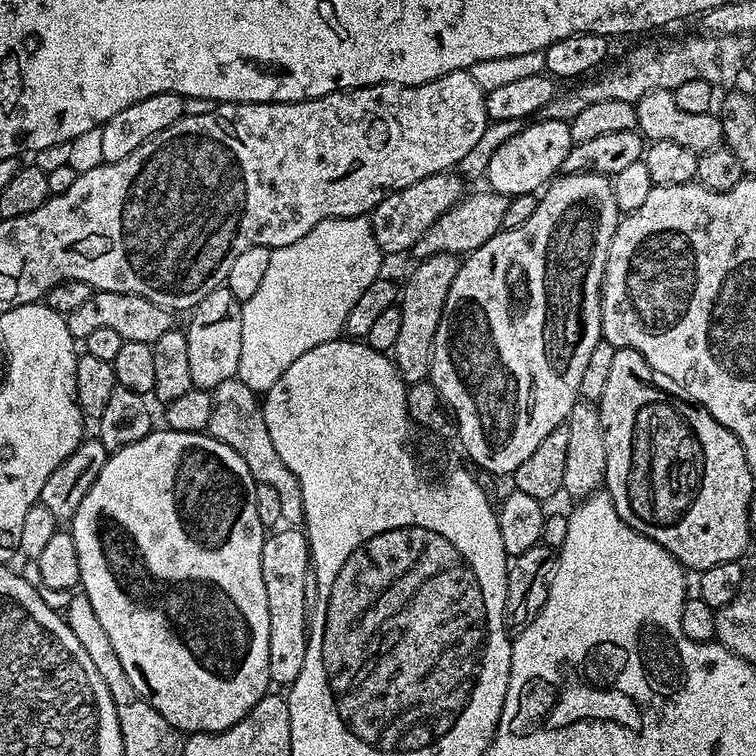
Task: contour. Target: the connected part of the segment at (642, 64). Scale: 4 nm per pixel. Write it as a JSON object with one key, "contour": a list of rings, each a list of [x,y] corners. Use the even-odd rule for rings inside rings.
{"contour":[[[703,35],[688,36],[681,44],[672,44],[669,48],[662,49],[657,56],[636,56],[629,64],[620,64],[609,72],[601,71],[592,78],[597,80],[589,79],[584,82],[589,84],[581,83],[579,86],[569,87],[572,88],[569,92],[561,91],[544,107],[543,119],[572,121],[586,106],[593,106],[604,99],[621,99],[622,102],[633,103],[642,100],[647,92],[657,92],[659,88],[673,90],[684,82],[693,82],[694,79],[701,79],[720,90],[724,87],[727,89],[732,86],[727,84],[734,83],[740,72],[742,76],[745,71],[750,55],[749,41],[742,36]],[[580,86],[581,88],[576,88]]]}

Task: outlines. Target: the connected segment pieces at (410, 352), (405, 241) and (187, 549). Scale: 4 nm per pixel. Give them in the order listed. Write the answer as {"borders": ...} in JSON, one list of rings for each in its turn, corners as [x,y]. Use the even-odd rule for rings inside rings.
{"borders":[[[[436,253],[432,257],[427,257],[424,260],[419,261],[419,263],[417,263],[415,266],[417,268],[409,274],[408,281],[405,282],[404,288],[402,284],[402,291],[398,296],[398,307],[400,313],[402,314],[402,323],[400,324],[398,339],[394,341],[394,346],[392,347],[392,351],[390,353],[392,362],[393,364],[395,364],[396,369],[400,371],[400,379],[404,381],[405,385],[417,384],[418,382],[429,379],[430,369],[432,367],[432,347],[434,346],[434,334],[438,331],[438,322],[442,318],[442,306],[446,306],[446,294],[450,292],[450,282],[454,282],[454,274],[458,274],[458,270],[461,266],[461,261],[457,259],[455,255],[452,255],[450,253]]],[[[451,171],[439,172],[414,182],[414,186],[406,186],[402,190],[391,192],[382,202],[378,202],[370,213],[370,219],[374,238],[381,253],[411,253],[413,246],[430,230],[430,226],[459,203],[466,192],[464,187],[465,181],[459,175]]],[[[153,430],[141,441],[111,453],[93,485],[86,492],[82,504],[70,521],[70,531],[78,552],[79,587],[82,594],[94,606],[130,686],[170,726],[179,728],[181,733],[221,732],[246,718],[258,706],[263,696],[269,695],[268,663],[270,662],[270,610],[266,602],[266,582],[262,582],[262,546],[266,525],[258,518],[256,501],[256,479],[250,474],[250,466],[230,446],[218,442],[207,431],[174,432]]]]}

